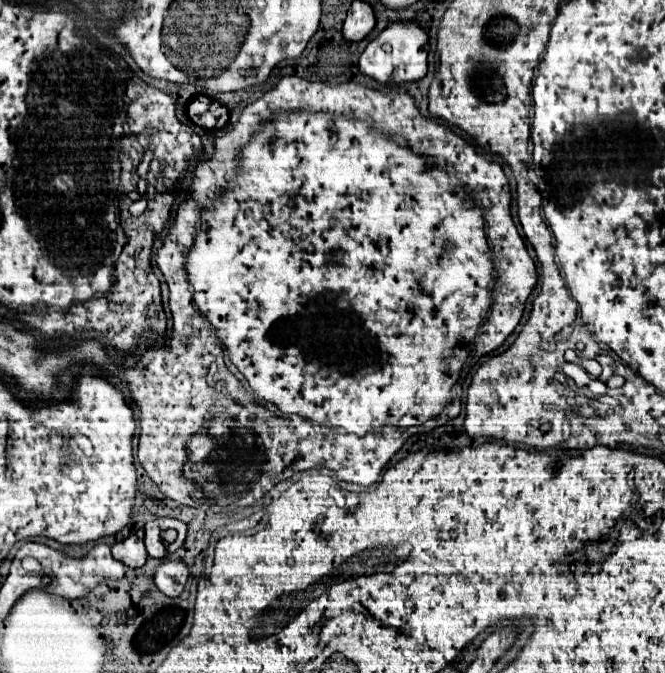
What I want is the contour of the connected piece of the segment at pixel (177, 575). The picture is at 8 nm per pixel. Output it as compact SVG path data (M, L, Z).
M165 561L153 575L153 581L167 597L179 597L189 577L189 569L183 561Z

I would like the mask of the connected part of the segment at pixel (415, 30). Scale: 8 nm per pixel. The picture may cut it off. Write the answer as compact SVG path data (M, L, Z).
M393 23L365 47L359 59L359 69L363 75L375 79L381 85L419 81L427 73L427 51L427 35L417 23Z

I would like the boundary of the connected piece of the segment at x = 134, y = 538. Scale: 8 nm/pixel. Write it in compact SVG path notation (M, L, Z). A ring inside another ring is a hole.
M137 531L133 535L129 535L127 539L119 541L113 545L113 557L121 563L125 563L127 567L143 567L145 559L147 559L147 551L143 545L143 531Z

